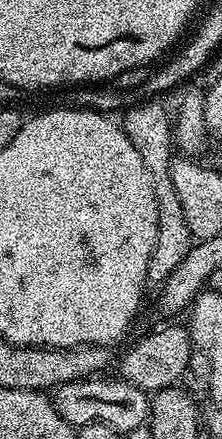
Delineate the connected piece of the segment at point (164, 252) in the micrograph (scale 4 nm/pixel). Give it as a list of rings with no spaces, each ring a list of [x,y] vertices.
[[[151,98],[148,104],[139,104],[136,108],[126,109],[127,117],[121,120],[121,127],[127,137],[137,146],[137,152],[145,162],[147,169],[151,171],[151,181],[155,184],[155,197],[157,198],[157,242],[153,246],[153,254],[147,271],[147,283],[151,286],[162,286],[177,270],[177,266],[184,260],[185,254],[189,254],[193,243],[193,237],[189,228],[189,222],[185,220],[185,210],[181,208],[181,198],[177,196],[177,190],[173,188],[171,177],[171,162],[173,159],[173,116],[167,113],[163,104],[158,104],[158,99]]]

